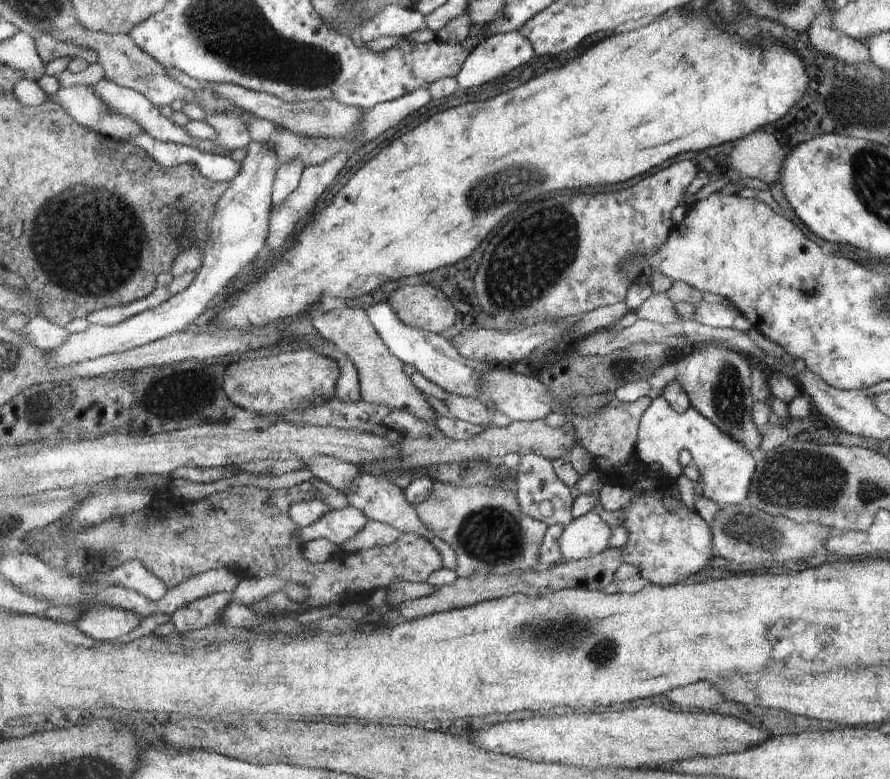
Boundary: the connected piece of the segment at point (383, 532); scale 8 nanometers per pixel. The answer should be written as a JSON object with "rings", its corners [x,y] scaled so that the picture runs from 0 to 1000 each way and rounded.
{"rings":[[[416,668],[408,683],[399,692],[387,697],[382,703],[389,710],[401,710],[425,701],[438,701],[453,688],[454,685],[442,675]]]}

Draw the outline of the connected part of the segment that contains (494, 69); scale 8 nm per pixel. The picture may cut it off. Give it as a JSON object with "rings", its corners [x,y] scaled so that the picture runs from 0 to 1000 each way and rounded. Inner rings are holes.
{"rings":[[[585,41],[561,42],[543,50],[540,56],[537,56],[537,60],[529,67],[528,74],[525,74],[524,83],[516,92],[512,103],[518,113],[536,113],[538,108],[547,108],[552,103],[558,103],[561,98],[570,95],[570,90],[574,92],[574,90],[592,82],[594,77],[599,77],[601,71],[603,67],[599,56]]]}

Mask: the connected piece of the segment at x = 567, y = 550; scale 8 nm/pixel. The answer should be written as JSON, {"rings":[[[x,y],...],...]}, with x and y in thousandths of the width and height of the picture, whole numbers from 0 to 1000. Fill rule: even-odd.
{"rings":[[[671,655],[649,664],[634,678],[628,693],[631,719],[664,718],[684,705],[685,677]]]}

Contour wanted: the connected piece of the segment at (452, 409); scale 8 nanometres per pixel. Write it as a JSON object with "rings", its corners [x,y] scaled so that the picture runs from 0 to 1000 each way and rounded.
{"rings":[[[507,506],[498,516],[502,521],[506,533],[510,537],[527,542],[528,544],[545,547],[545,549],[553,546],[553,533],[549,531],[545,516],[538,511]]]}

